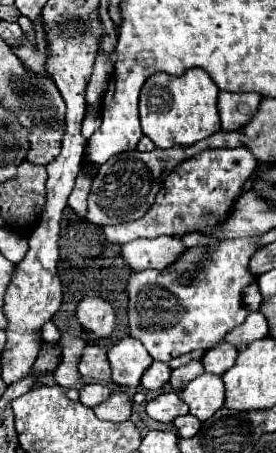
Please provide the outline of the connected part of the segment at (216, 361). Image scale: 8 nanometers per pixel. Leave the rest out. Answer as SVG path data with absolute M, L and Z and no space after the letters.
M222 341L220 345L206 351L206 355L202 357L202 363L204 363L204 369L208 373L222 375L236 363L236 355L238 355L238 349L230 343Z

